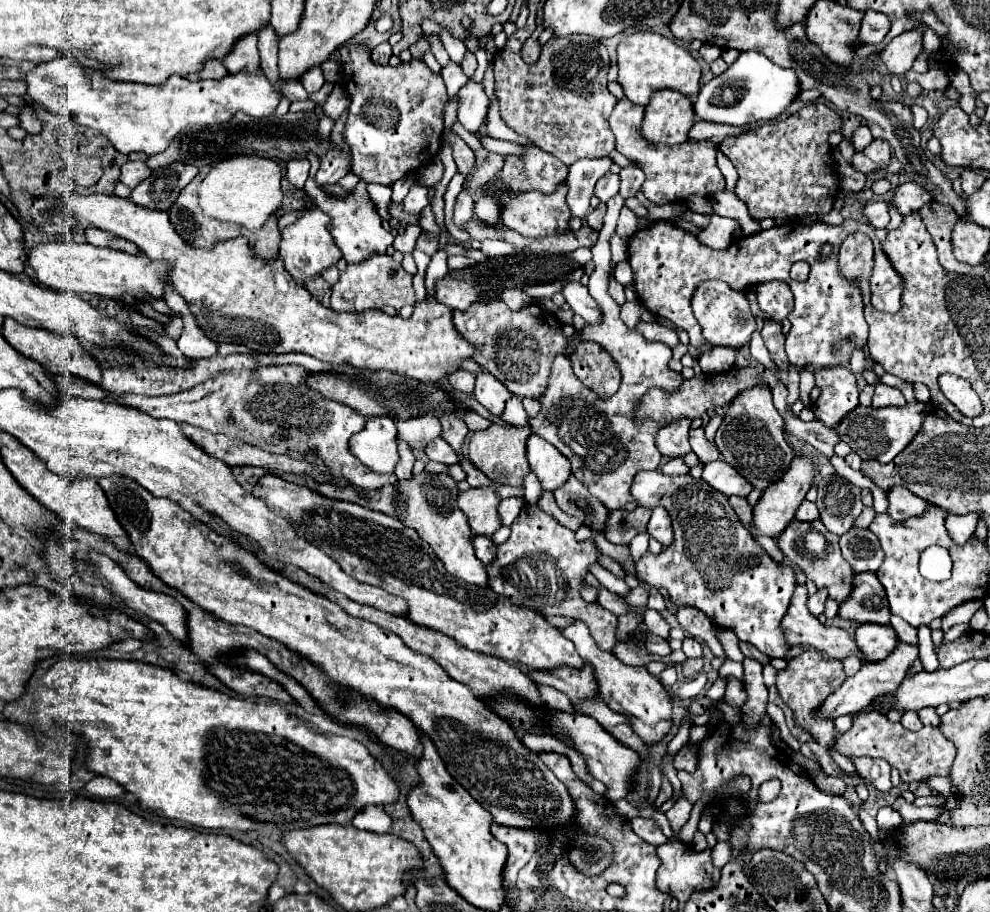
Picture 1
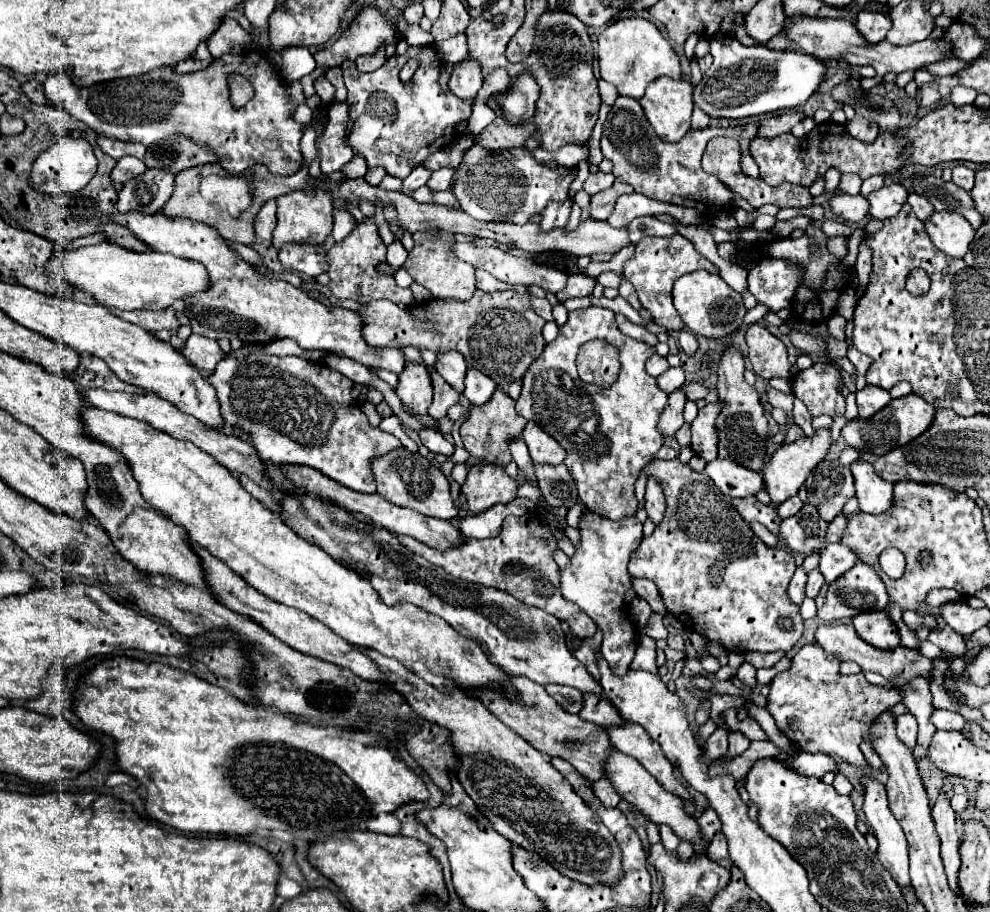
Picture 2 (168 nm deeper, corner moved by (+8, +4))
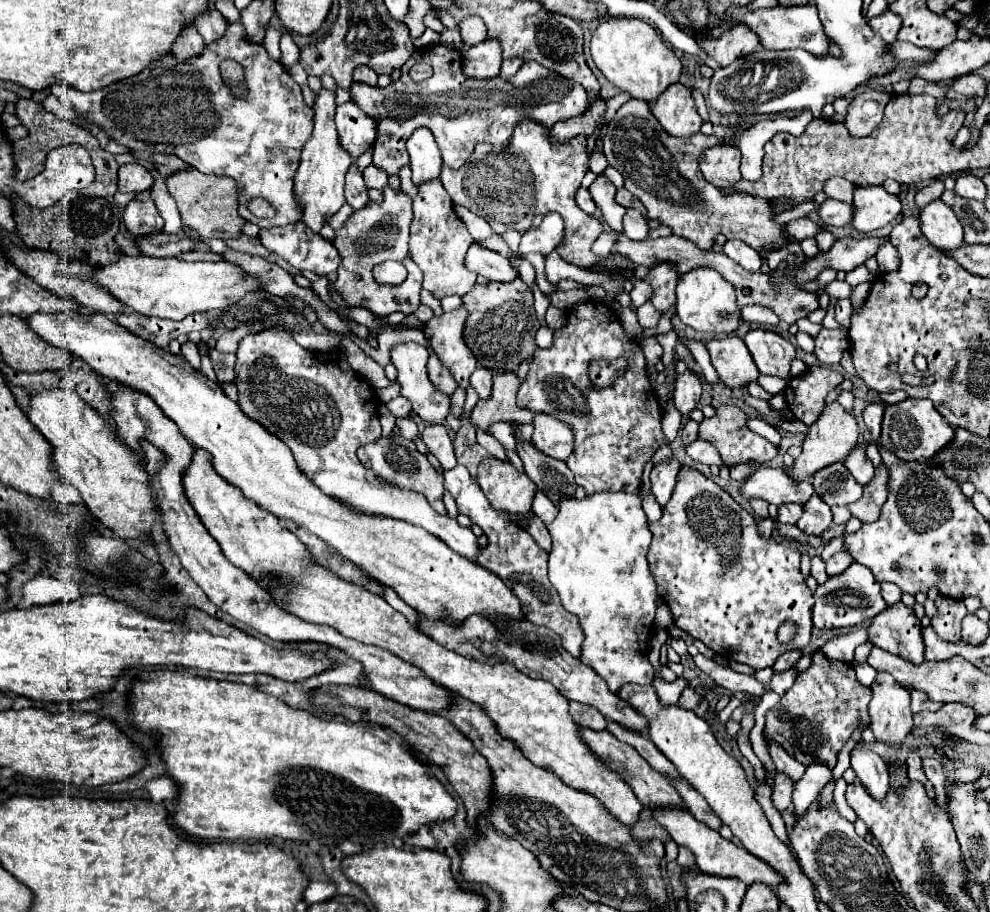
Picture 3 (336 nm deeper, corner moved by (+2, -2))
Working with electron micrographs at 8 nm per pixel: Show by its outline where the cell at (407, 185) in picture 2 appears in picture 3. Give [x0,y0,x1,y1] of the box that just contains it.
[407,127,441,187]

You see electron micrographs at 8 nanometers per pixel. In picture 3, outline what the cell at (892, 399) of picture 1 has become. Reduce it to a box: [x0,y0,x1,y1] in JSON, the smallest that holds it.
[863,403,885,443]

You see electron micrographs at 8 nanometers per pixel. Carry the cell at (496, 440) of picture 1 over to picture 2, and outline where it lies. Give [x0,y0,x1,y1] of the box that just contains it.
[461,389,527,467]

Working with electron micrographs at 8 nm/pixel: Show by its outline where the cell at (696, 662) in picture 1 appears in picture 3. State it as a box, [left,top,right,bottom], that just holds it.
[769,743,805,781]

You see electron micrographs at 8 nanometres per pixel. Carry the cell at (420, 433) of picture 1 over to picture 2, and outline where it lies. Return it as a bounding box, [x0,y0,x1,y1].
[397,363,433,415]

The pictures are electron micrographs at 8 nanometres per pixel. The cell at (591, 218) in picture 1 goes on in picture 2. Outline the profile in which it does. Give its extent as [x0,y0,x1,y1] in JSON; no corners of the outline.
[589,181,633,221]

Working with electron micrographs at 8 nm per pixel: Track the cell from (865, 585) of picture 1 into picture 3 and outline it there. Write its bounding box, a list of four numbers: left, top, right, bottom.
[813,563,887,629]

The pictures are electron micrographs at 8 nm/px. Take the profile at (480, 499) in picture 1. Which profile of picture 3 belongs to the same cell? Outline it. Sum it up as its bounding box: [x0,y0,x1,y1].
[477,457,535,515]

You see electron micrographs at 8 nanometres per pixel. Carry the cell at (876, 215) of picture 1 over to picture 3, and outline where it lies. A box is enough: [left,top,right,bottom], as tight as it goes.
[817,199,853,227]

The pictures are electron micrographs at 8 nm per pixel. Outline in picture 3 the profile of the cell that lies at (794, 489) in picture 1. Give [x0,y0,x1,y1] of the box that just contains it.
[785,401,859,481]

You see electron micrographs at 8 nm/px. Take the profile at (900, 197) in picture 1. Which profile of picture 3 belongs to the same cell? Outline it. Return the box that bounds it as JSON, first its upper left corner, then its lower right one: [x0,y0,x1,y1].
[851,187,901,233]

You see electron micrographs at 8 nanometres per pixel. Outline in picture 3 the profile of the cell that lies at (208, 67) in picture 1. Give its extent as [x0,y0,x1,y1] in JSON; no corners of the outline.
[171,27,203,61]

